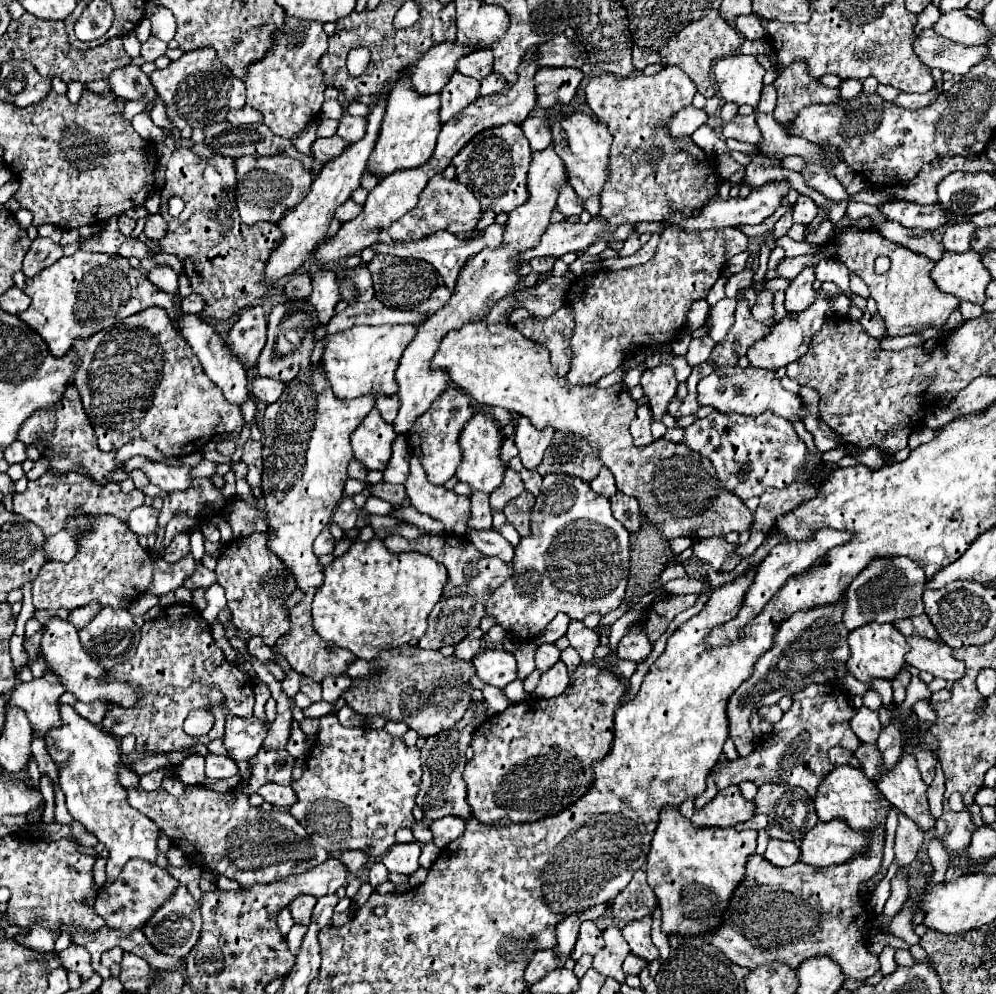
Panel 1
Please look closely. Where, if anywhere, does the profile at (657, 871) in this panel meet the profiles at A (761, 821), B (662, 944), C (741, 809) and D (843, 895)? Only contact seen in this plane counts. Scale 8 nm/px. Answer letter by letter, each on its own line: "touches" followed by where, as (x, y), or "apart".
A: touches (745, 829)
B: touches (661, 920)
C: touches (711, 826)
D: touches (729, 898)

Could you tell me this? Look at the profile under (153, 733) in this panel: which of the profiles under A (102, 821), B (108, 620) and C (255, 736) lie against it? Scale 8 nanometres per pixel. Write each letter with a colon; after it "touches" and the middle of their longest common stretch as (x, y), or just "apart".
A: touches (107, 732)
B: touches (131, 656)
C: touches (236, 716)

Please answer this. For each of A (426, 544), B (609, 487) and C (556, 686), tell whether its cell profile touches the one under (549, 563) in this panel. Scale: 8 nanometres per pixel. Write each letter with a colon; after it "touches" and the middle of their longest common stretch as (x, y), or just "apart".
A: touches (498, 587)
B: touches (597, 493)
C: apart

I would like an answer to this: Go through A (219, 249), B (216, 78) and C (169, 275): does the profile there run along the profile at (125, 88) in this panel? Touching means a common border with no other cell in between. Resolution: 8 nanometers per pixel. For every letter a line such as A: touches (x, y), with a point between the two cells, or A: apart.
A: touches (153, 106)
B: touches (153, 86)
C: apart

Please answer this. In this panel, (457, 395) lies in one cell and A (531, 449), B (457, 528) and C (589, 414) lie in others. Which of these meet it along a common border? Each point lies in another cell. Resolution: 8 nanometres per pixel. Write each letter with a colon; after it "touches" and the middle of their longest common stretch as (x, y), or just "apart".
A: apart
B: touches (425, 472)
C: touches (465, 393)

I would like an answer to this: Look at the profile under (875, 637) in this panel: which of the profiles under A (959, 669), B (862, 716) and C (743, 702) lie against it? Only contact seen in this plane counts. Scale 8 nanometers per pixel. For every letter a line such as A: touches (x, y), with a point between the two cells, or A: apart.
A: touches (907, 652)
B: apart
C: touches (848, 648)

